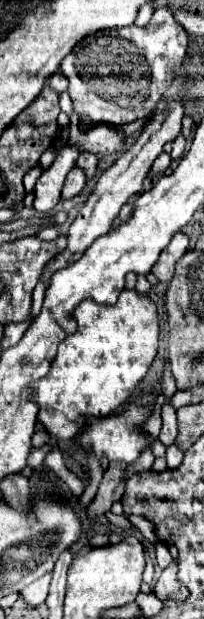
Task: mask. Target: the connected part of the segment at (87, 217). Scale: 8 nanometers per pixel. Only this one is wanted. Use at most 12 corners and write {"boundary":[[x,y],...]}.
{"boundary":[[184,104],[154,114],[104,170],[42,272],[80,260],[128,198],[140,194],[162,146],[180,134]]}

